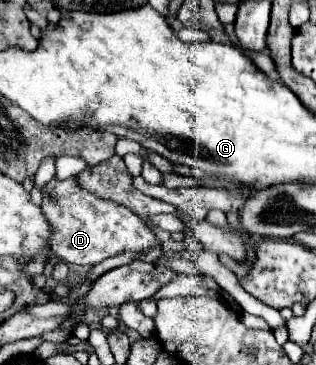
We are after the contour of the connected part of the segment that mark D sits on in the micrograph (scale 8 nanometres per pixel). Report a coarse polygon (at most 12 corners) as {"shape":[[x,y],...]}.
{"shape":[[46,185],[52,255],[96,265],[126,251],[164,251],[128,207]]}

